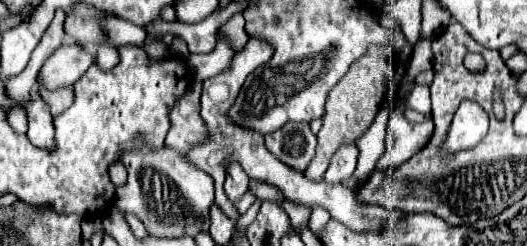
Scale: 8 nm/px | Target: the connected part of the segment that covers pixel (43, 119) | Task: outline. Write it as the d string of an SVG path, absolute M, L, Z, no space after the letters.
M33 96L33 100L25 106L29 116L29 132L27 138L33 146L43 150L55 150L55 128L53 128L53 116L49 112L49 106L41 96Z

